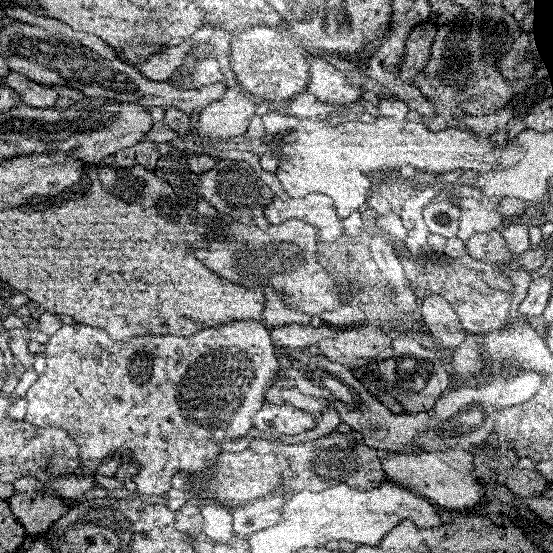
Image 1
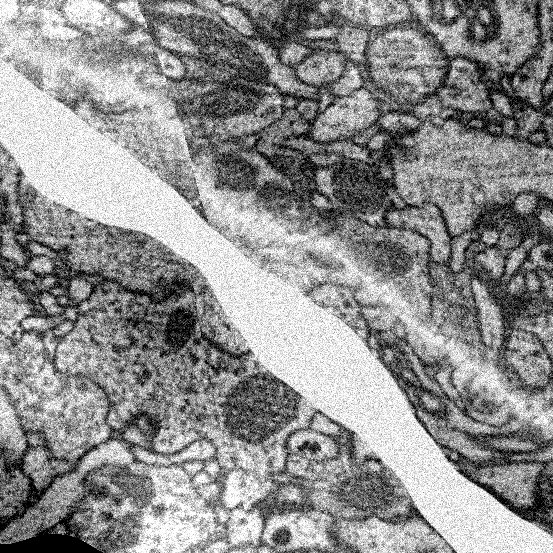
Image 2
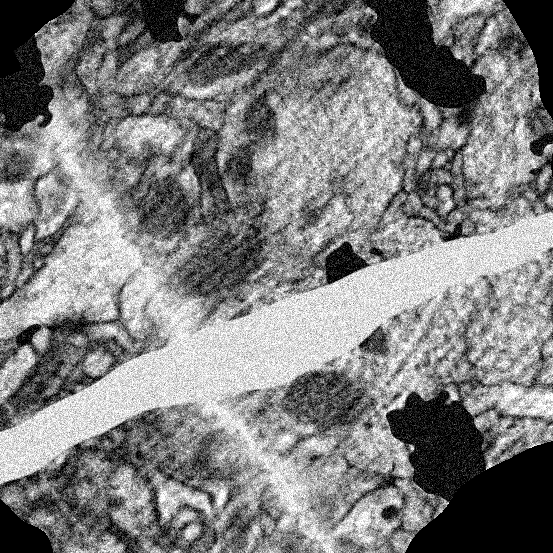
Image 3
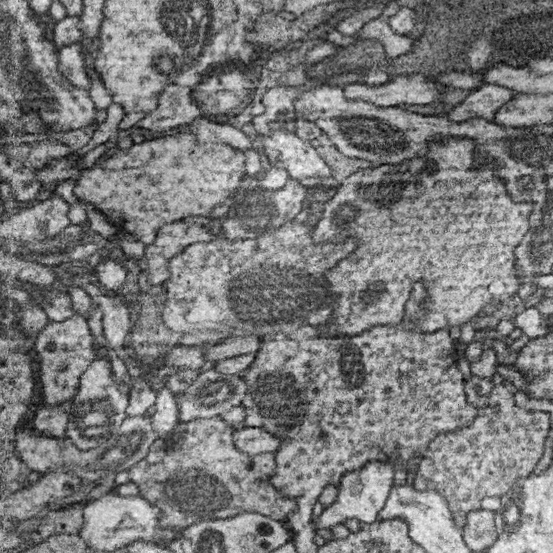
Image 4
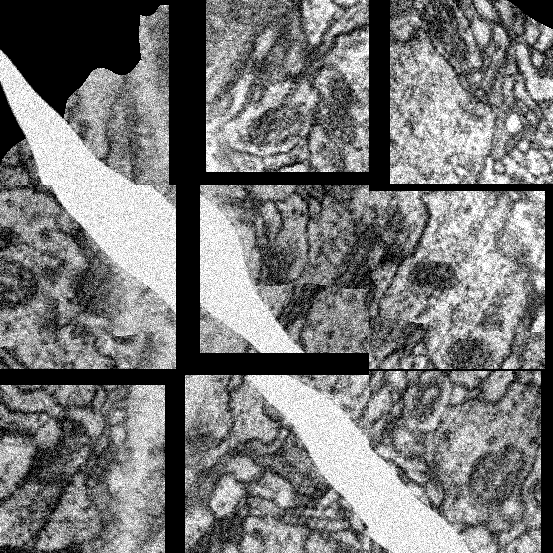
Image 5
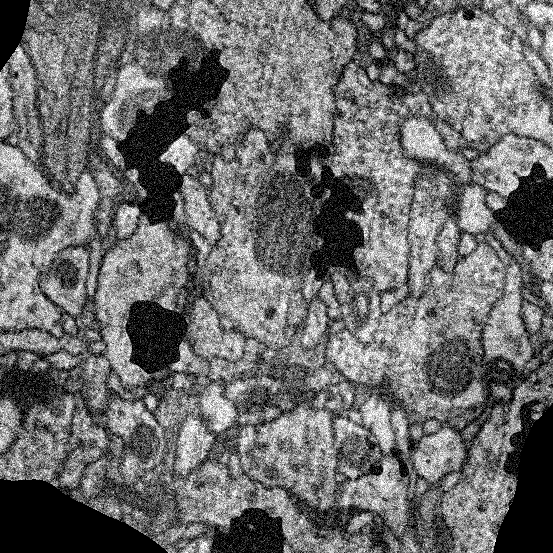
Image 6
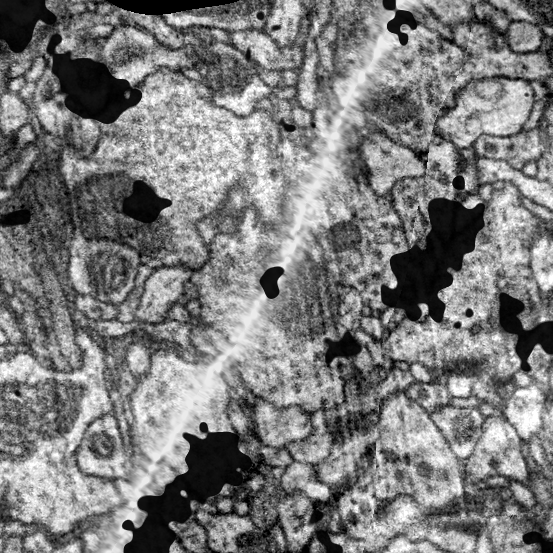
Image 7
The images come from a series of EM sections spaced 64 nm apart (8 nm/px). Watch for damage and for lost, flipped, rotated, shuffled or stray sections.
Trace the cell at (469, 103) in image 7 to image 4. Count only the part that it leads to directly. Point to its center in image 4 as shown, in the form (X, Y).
(431, 524)

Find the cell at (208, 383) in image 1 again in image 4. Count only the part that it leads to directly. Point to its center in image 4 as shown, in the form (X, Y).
(337, 403)

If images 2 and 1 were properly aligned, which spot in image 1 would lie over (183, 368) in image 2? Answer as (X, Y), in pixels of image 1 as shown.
(152, 400)

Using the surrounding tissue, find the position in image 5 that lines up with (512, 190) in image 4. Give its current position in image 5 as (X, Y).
(406, 47)

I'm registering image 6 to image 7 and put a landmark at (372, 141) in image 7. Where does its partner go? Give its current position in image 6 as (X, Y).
(414, 114)

